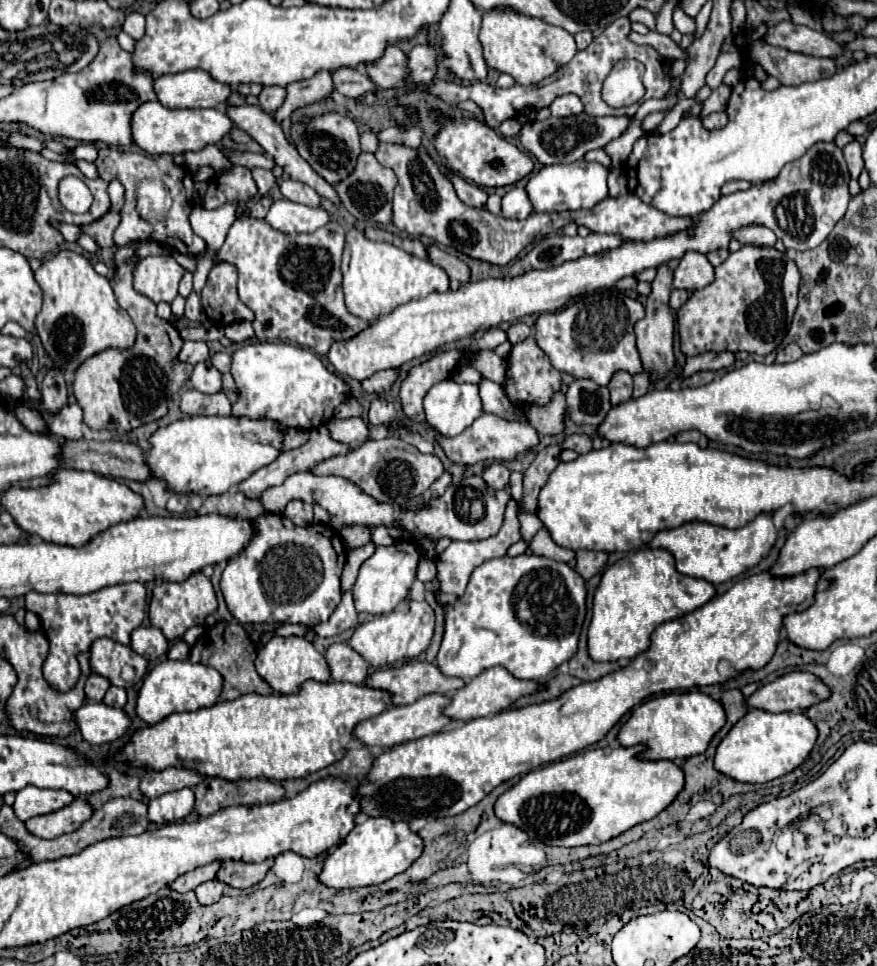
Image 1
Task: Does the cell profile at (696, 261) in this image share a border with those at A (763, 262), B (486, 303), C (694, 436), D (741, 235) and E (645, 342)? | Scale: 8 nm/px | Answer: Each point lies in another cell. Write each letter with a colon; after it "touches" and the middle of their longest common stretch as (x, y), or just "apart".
A: touches (708, 283)
B: touches (692, 250)
C: apart
D: apart
E: touches (673, 274)

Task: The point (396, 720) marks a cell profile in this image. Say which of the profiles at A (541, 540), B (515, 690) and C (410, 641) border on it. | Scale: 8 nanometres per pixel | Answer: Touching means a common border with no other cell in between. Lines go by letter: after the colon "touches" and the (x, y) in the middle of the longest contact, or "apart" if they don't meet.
A: apart
B: touches (445, 713)
C: apart

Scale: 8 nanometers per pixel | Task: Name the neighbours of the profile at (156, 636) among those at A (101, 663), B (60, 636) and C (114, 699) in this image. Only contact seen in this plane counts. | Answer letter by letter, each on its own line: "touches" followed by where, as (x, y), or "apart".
A: touches (138, 653)
B: touches (131, 633)
C: apart

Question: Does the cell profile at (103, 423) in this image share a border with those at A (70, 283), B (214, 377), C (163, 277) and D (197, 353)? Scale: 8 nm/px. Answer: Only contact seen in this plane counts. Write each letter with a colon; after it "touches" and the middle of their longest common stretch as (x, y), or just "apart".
A: touches (113, 348)
B: touches (191, 374)
C: touches (135, 288)
D: touches (180, 359)

